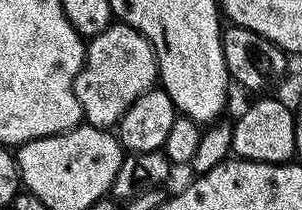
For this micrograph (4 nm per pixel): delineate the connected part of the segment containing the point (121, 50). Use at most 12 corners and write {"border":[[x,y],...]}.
{"border":[[113,22],[86,43],[83,122],[115,128],[157,83],[148,38]]}

